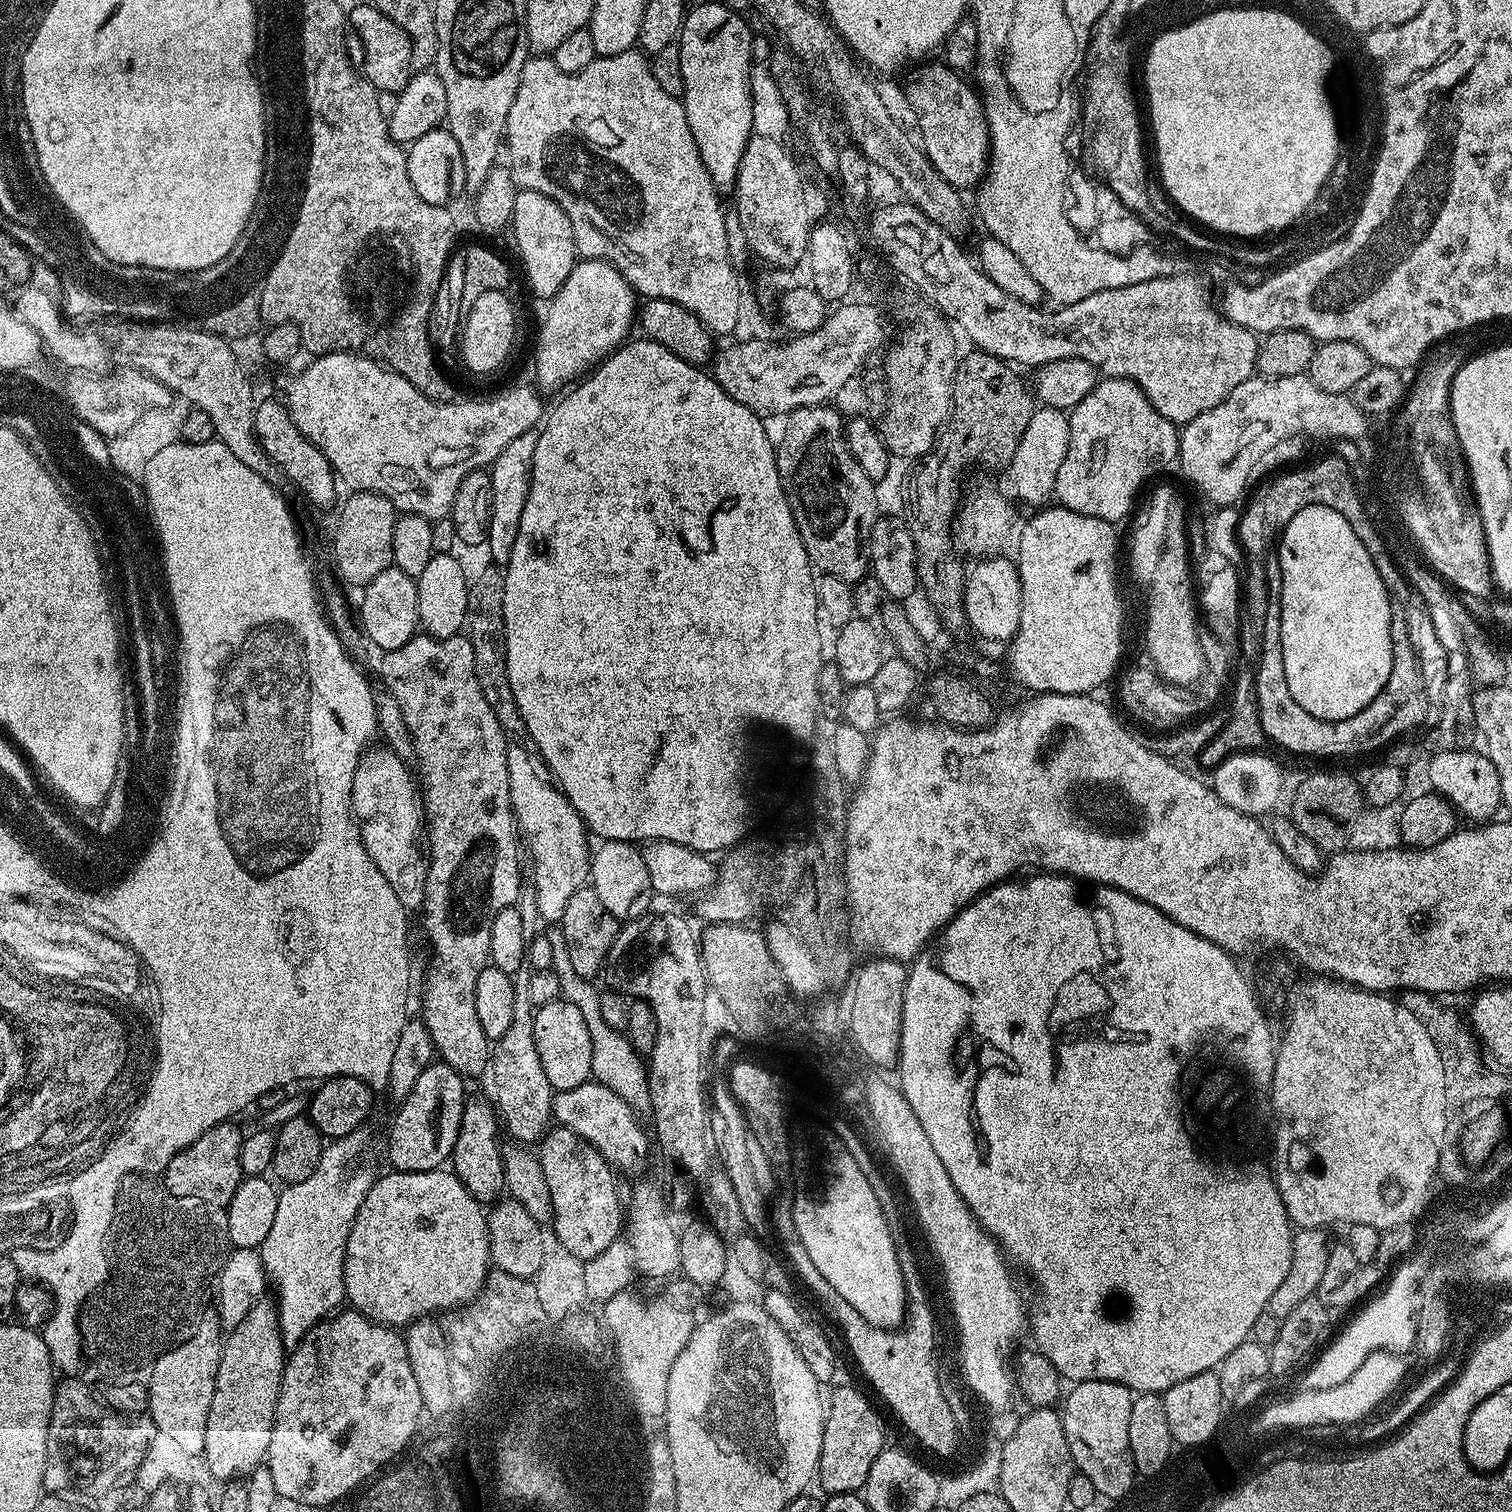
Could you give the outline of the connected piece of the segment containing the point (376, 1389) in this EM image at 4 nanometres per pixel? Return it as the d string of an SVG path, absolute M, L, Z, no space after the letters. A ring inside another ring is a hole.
M337 1311L314 1325L287 1357L266 1457L277 1497L302 1500L315 1506L332 1500L372 1472L380 1461L401 1455L421 1425L422 1390L418 1390L418 1378L414 1378L403 1335L395 1327L377 1324L358 1311L344 1311ZM360 1424L380 1424L379 1456L360 1452Z

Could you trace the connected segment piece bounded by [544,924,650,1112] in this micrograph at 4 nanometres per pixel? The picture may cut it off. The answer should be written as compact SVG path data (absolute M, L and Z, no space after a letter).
M552 924L545 929L544 935L550 942L550 950L553 951L551 959L551 971L558 976L561 997L576 1005L582 1013L582 1018L586 1020L587 1030L591 1038L591 1077L599 1084L613 1090L619 1097L622 1097L626 1103L636 1112L647 1111L650 1107L649 1084L647 1067L643 1057L633 1050L627 1035L617 1028L606 1025L602 1020L602 1014L599 1013L599 1001L601 991L595 987L593 981L584 977L571 965L570 950L566 947L565 934L561 931L559 925Z

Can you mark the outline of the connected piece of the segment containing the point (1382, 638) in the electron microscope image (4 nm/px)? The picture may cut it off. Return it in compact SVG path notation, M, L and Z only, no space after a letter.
M1321 504L1306 506L1302 510L1298 510L1298 514L1294 514L1294 518L1290 518L1290 522L1279 535L1278 552L1279 548L1278 559L1282 570L1282 580L1278 587L1278 593L1280 593L1278 625L1281 628L1281 644L1286 649L1288 660L1290 694L1294 694L1294 702L1298 702L1301 712L1314 714L1318 719L1351 721L1359 711L1374 702L1375 696L1387 685L1392 665L1392 629L1394 627L1392 612L1394 613L1394 605L1370 554L1366 554L1366 546L1362 546L1358 534L1354 534L1354 530L1350 530L1350 522L1346 522L1346 518L1342 518L1342 514L1338 514L1338 510L1330 510Z

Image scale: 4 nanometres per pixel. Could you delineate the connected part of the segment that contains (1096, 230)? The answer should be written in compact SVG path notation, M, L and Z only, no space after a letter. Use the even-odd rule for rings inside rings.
M1089 172L1086 173L1084 184L1088 186L1088 190L1082 194L1080 194L1080 190L1058 190L1060 212L1063 214L1065 222L1069 223L1067 232L1073 233L1074 241L1086 245L1086 240L1088 240L1086 236L1090 236L1090 238L1094 238L1094 240L1090 240L1091 248L1117 259L1140 254L1142 250L1153 247L1153 230L1137 213L1130 210L1130 206L1126 206L1120 201L1118 194L1114 194L1110 190L1110 186L1096 188L1092 184L1092 176ZM1068 198L1074 198L1070 202L1070 212L1066 212L1066 204L1064 204L1064 202L1068 202Z

